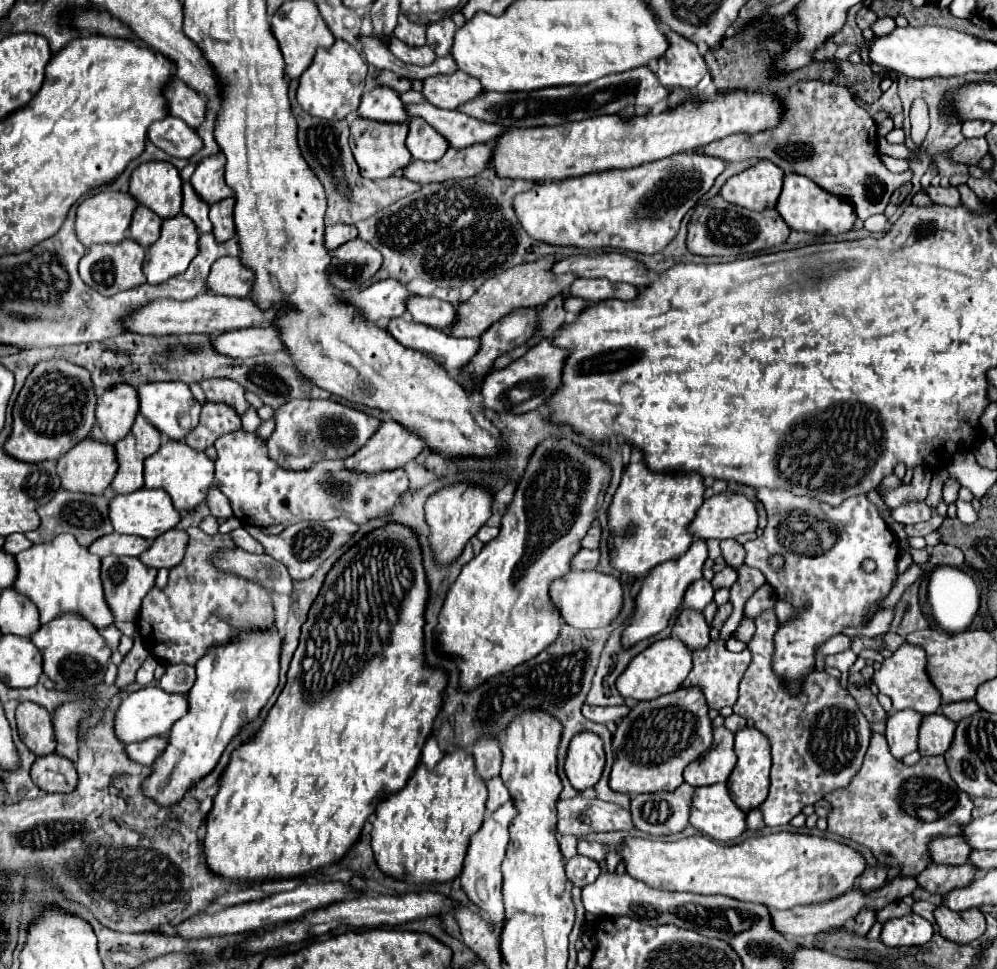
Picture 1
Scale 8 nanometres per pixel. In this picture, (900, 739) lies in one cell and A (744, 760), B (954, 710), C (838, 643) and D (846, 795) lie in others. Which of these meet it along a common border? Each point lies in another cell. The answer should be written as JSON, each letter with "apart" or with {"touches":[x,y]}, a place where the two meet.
{"A":"apart","B":"apart","C":"apart","D":{"touches":[890,750]}}

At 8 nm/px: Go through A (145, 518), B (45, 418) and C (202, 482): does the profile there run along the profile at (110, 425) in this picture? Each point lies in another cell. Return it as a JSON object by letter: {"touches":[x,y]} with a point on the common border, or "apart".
{"A":"apart","B":{"touches":[95,417]},"C":"apart"}

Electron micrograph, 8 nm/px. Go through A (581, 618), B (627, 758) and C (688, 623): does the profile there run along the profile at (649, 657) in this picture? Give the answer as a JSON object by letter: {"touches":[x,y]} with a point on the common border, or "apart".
{"A":"apart","B":{"touches":[660,695]},"C":{"touches":[682,642]}}

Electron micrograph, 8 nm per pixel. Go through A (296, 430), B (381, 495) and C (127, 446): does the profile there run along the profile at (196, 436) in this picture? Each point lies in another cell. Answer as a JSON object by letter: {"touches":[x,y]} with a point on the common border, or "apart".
{"A":"apart","B":{"touches":[225,433]},"C":"apart"}

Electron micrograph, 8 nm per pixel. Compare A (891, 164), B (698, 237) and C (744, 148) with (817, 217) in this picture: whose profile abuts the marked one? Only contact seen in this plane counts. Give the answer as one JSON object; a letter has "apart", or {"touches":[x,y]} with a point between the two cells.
{"A":"apart","B":{"touches":[783,219]},"C":{"touches":[825,191]}}

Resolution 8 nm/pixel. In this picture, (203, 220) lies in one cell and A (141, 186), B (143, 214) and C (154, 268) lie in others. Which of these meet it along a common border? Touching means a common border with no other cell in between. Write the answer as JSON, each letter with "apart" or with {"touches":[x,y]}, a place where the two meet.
{"A":{"touches":[182,196]},"B":"apart","C":{"touches":[191,220]}}

